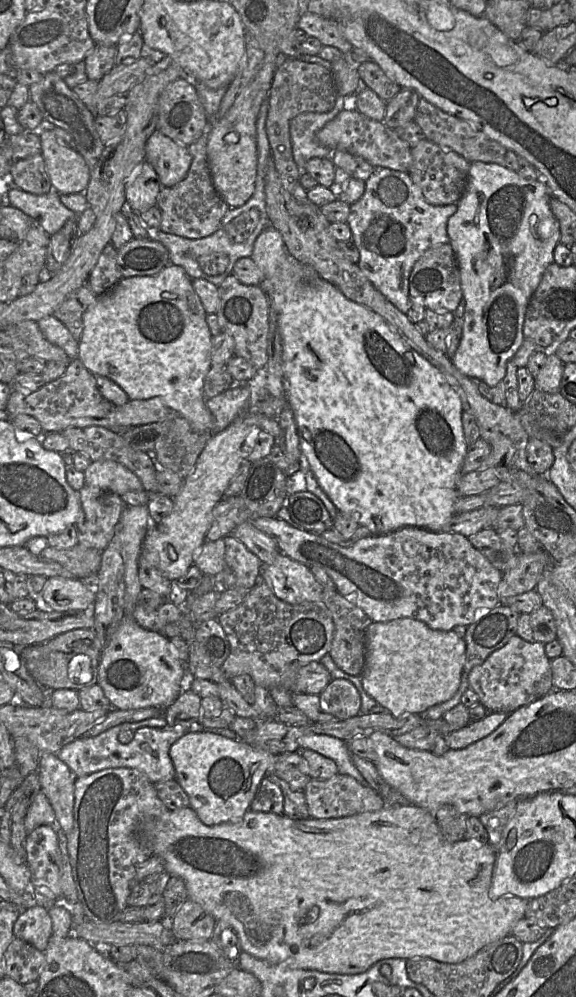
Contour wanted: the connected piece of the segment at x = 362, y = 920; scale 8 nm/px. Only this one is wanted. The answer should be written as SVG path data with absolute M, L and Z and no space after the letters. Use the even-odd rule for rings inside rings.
M416 805L384 807L342 818L291 819L284 814L248 810L238 823L221 823L213 826L200 821L191 807L168 810L142 826L152 856L160 857L165 872L185 882L188 899L199 904L215 921L228 923L239 939L243 951L257 959L276 965L283 963L291 969L317 970L331 974L352 975L367 971L379 960L387 958L432 958L436 961L457 964L475 955L483 947L511 935L512 928L525 917L530 900L505 895L496 900L489 897L492 873L497 850L490 844L476 840L450 843L442 835L435 817Z

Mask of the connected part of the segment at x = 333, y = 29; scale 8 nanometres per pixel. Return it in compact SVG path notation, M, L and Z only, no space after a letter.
M308 12L302 14L297 29L302 30L308 37L318 39L322 46L337 48L344 55L354 48L343 36L335 21L319 15Z

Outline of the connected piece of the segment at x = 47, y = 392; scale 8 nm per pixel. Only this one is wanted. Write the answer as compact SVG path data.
M76 358L69 362L62 376L46 383L35 392L23 394L11 391L5 415L7 417L14 417L19 414L32 416L39 421L44 434L61 432L67 428L101 426L121 435L122 431L131 427L117 427L115 425L114 407L115 405L100 393L96 376L89 372L82 362Z

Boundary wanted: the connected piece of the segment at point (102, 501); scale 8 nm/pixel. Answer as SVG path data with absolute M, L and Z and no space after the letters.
M85 485L79 493L83 510L83 521L76 524L78 543L103 552L115 534L115 526L120 520L126 504L118 494L94 486Z

